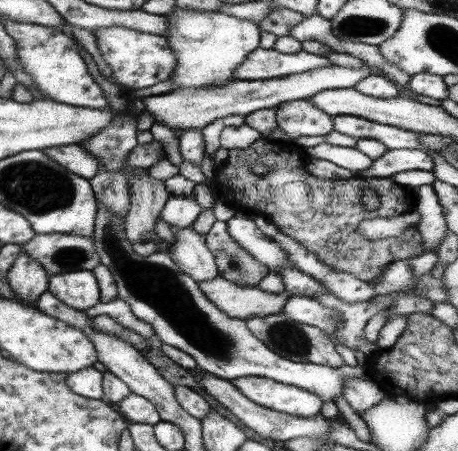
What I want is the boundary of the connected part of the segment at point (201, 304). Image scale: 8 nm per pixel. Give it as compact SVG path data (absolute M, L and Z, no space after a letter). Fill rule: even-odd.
M103 203L98 205L92 237L95 250L100 256L100 264L111 270L118 298L131 306L135 317L153 326L153 333L161 343L187 353L202 372L215 374L230 381L247 376L265 377L311 391L319 395L323 401L334 401L335 397L343 395L343 381L347 377L365 380L371 378L369 367L345 364L335 369L280 357L251 333L245 320L229 317L209 301L199 290L198 283L177 268L167 253L160 253L155 259L148 259L135 253L132 244L126 239L123 219L115 218Z

